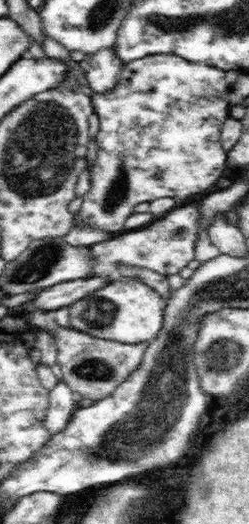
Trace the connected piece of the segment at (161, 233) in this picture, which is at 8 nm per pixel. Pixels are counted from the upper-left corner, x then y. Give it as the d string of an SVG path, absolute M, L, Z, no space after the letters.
M199 198L196 202L194 202L194 204L174 207L162 217L153 220L149 225L141 227L141 230L133 230L133 232L129 231L129 234L121 232L119 237L116 239L92 245L94 256L96 256L96 260L98 260L98 265L94 270L94 274L113 274L113 268L115 268L119 262L124 262L125 264L130 264L131 266L143 266L145 268L150 268L162 275L178 274L180 269L187 266L188 262L194 258L193 244L195 242L195 226L197 226L196 206L198 202Z

